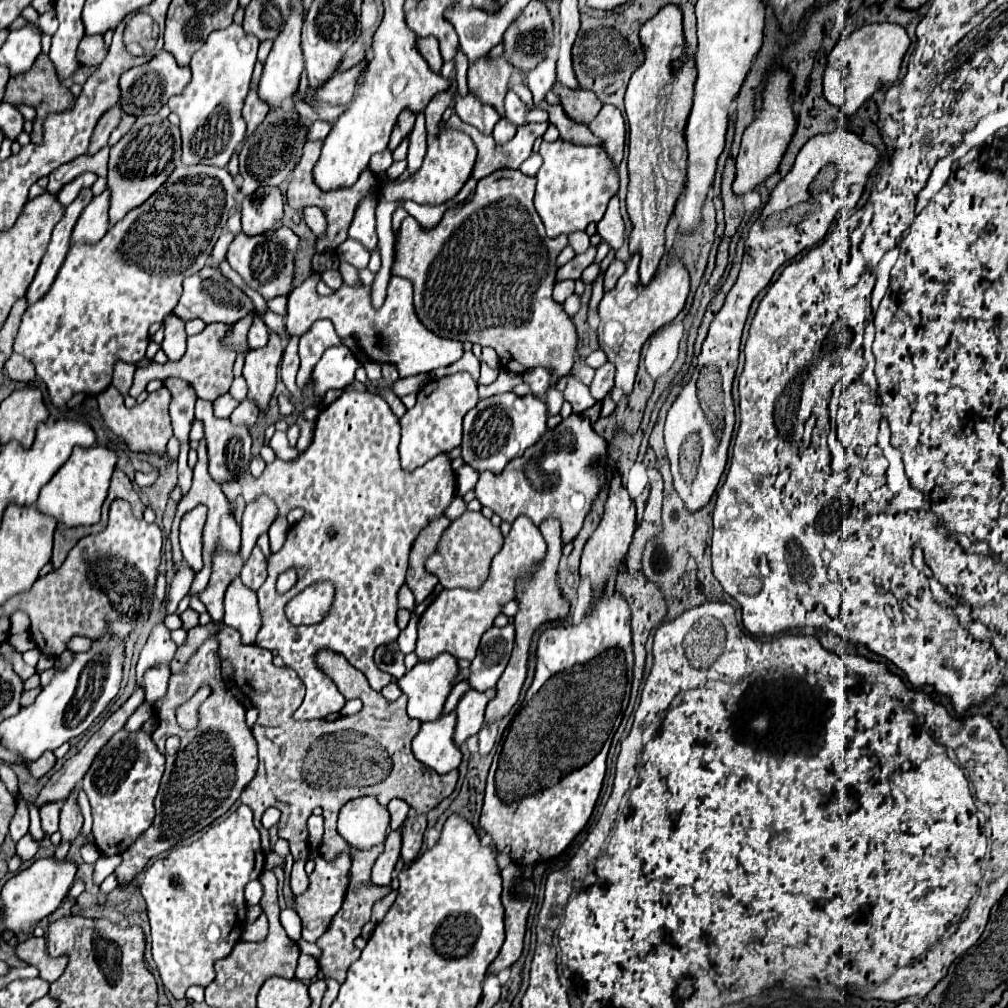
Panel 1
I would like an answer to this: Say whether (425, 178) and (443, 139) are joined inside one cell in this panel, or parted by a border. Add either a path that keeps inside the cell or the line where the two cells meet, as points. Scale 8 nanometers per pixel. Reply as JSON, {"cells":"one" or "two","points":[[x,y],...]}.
{"cells":"one","points":[[423,176],[441,161]]}

